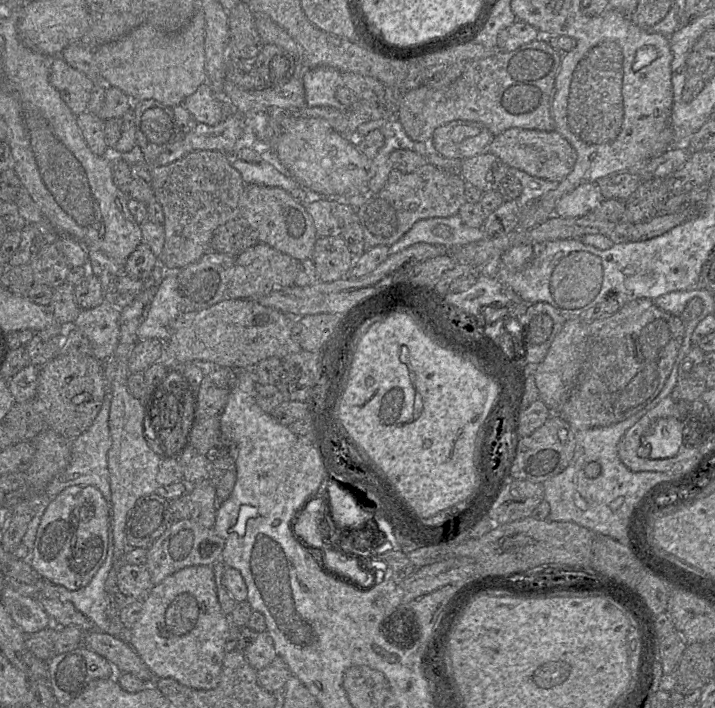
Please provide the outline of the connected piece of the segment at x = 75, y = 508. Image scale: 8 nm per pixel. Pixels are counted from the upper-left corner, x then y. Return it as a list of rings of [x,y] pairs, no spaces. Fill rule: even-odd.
[[[93,486],[67,487],[47,505],[28,560],[42,577],[54,585],[61,585],[69,590],[81,589],[91,581],[106,558],[108,529],[109,505],[102,493]]]

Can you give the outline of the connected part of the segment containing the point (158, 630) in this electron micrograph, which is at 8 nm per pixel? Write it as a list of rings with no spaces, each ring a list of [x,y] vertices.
[[[185,567],[154,586],[142,601],[140,617],[126,640],[156,679],[172,678],[198,690],[214,689],[219,681],[231,623],[218,601],[213,567]]]

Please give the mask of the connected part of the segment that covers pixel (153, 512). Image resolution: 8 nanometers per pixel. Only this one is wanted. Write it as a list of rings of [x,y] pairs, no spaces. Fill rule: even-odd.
[[[156,493],[139,498],[127,515],[127,547],[150,548],[174,521],[171,501]]]

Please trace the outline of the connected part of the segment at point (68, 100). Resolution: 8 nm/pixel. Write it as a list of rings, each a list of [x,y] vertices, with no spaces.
[[[55,56],[51,58],[49,80],[75,116],[87,111],[88,102],[95,83],[84,73],[71,67],[61,56]]]

